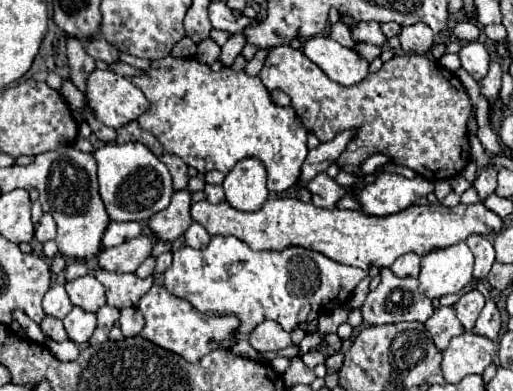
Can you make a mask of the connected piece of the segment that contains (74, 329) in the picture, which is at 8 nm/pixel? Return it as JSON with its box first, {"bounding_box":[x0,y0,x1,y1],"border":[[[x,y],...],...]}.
{"bounding_box":[64,307,96,343],"border":[[[74,307],[66,317],[64,317],[64,327],[68,337],[74,343],[86,343],[90,341],[94,329],[96,329],[96,313],[88,313],[80,307]]]}

